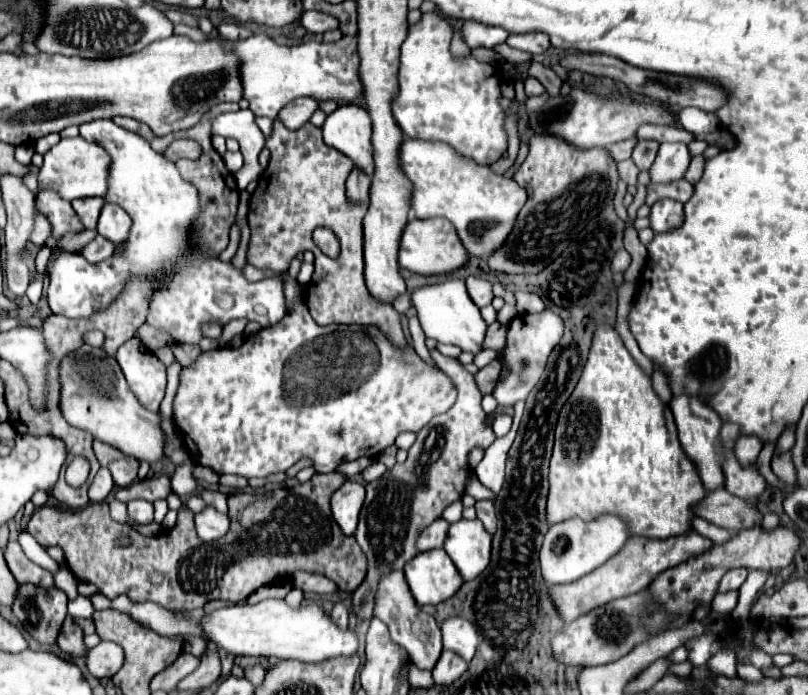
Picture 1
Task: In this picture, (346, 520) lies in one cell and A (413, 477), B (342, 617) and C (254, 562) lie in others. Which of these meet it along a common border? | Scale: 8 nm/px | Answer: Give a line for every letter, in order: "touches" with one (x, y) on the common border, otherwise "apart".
A: touches (359, 509)
B: apart
C: touches (332, 514)

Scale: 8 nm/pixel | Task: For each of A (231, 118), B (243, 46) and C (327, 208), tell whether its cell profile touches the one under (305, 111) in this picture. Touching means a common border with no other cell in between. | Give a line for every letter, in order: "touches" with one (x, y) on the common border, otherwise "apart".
A: apart
B: touches (295, 99)
C: touches (288, 128)

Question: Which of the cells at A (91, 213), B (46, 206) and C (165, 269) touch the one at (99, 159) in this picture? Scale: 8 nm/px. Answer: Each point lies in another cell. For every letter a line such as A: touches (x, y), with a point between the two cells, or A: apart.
A: touches (89, 196)
B: touches (57, 192)
C: touches (110, 159)

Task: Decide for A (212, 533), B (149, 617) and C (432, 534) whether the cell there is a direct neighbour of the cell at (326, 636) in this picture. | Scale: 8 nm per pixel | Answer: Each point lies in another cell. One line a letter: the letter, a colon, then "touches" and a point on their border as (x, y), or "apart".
A: apart
B: touches (201, 624)
C: apart

